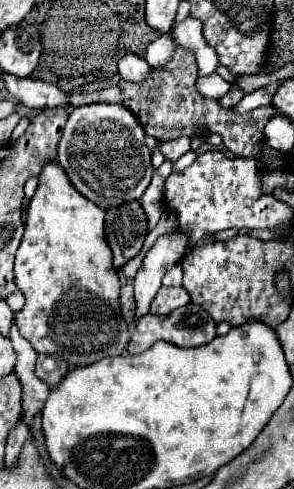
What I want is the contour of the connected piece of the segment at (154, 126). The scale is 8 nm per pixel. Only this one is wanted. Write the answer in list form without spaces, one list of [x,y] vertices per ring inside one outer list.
[[[176,45],[172,59],[162,65],[150,69],[148,79],[142,83],[130,83],[126,79],[118,79],[118,87],[122,89],[122,103],[138,117],[146,135],[156,141],[172,141],[176,137],[206,137],[210,133],[218,133],[224,141],[224,147],[236,157],[258,159],[262,155],[264,145],[264,125],[274,117],[274,107],[258,107],[250,113],[234,113],[232,109],[224,109],[216,99],[208,99],[196,89],[198,65],[192,51]]]

